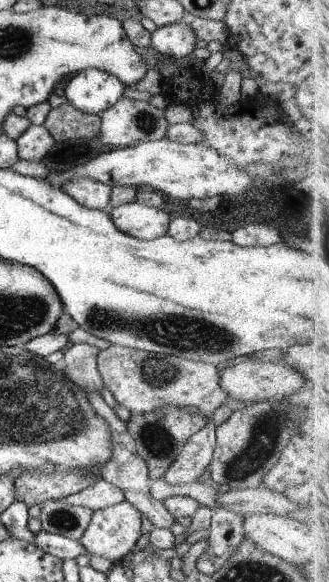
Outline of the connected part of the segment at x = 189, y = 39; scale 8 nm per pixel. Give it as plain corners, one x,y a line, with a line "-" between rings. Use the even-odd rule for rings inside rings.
181,20
155,28
150,33
150,47
169,59
191,55
197,45
196,35

